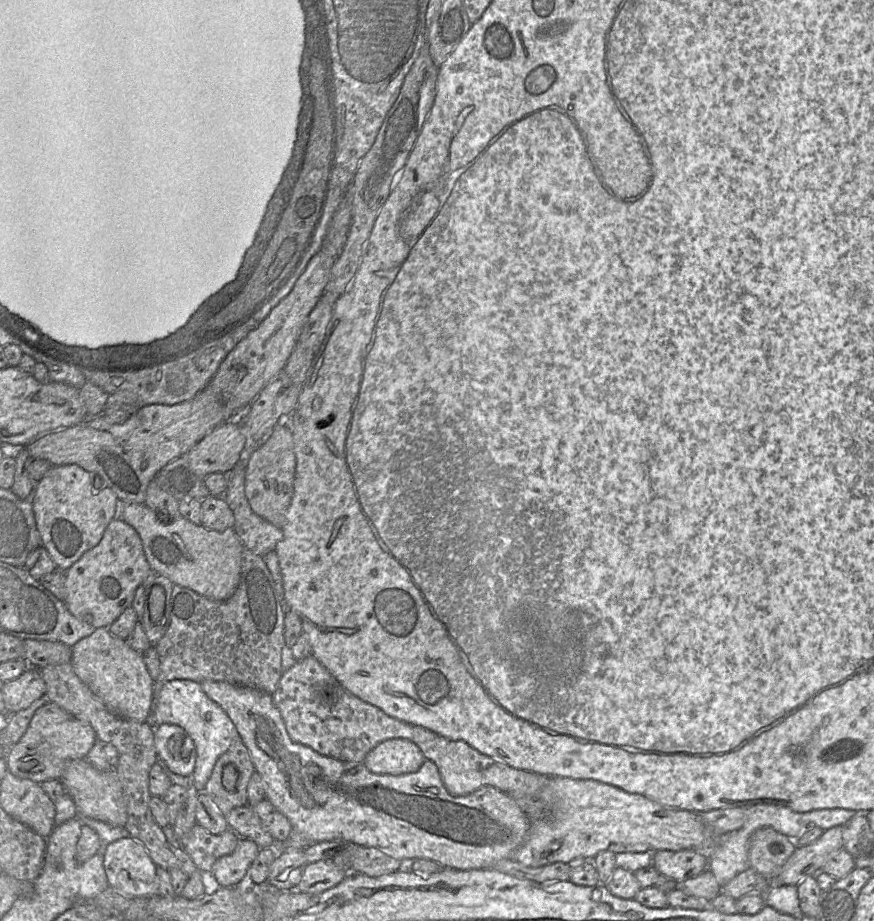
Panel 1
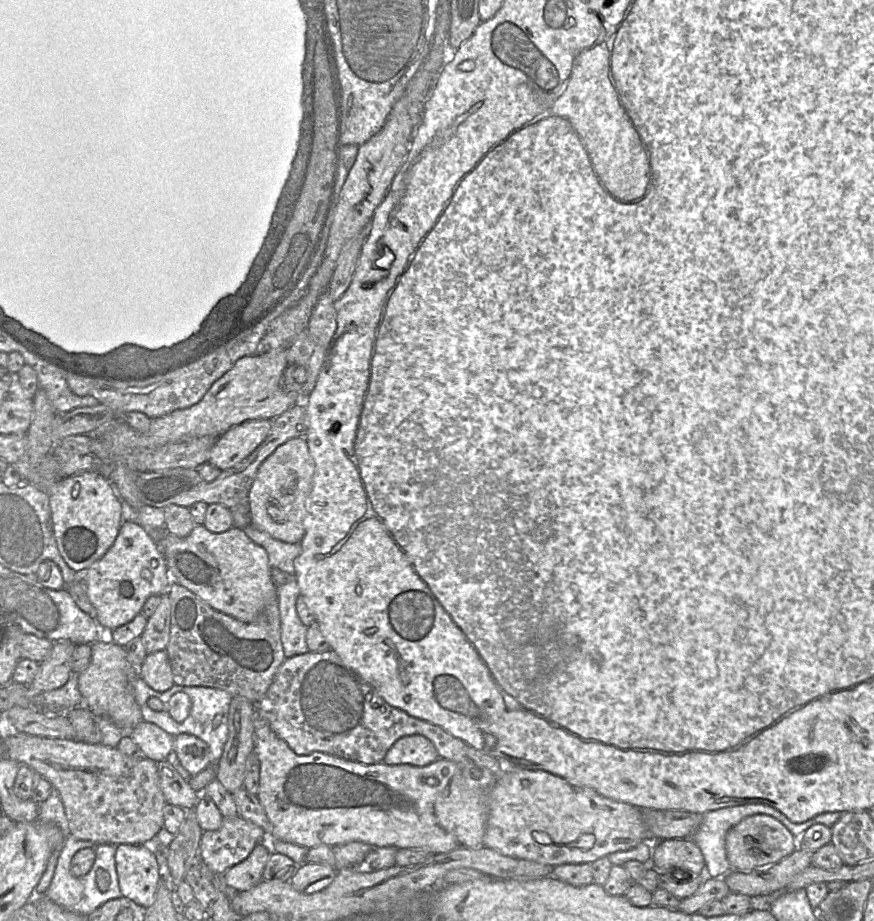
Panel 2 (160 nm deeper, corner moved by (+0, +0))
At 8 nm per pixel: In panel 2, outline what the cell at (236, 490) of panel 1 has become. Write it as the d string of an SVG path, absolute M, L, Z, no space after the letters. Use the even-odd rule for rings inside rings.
M253 524L244 527L242 530L253 542L265 549L271 569L280 569L290 575L294 574L294 560L301 552L300 543L287 543L277 540Z

